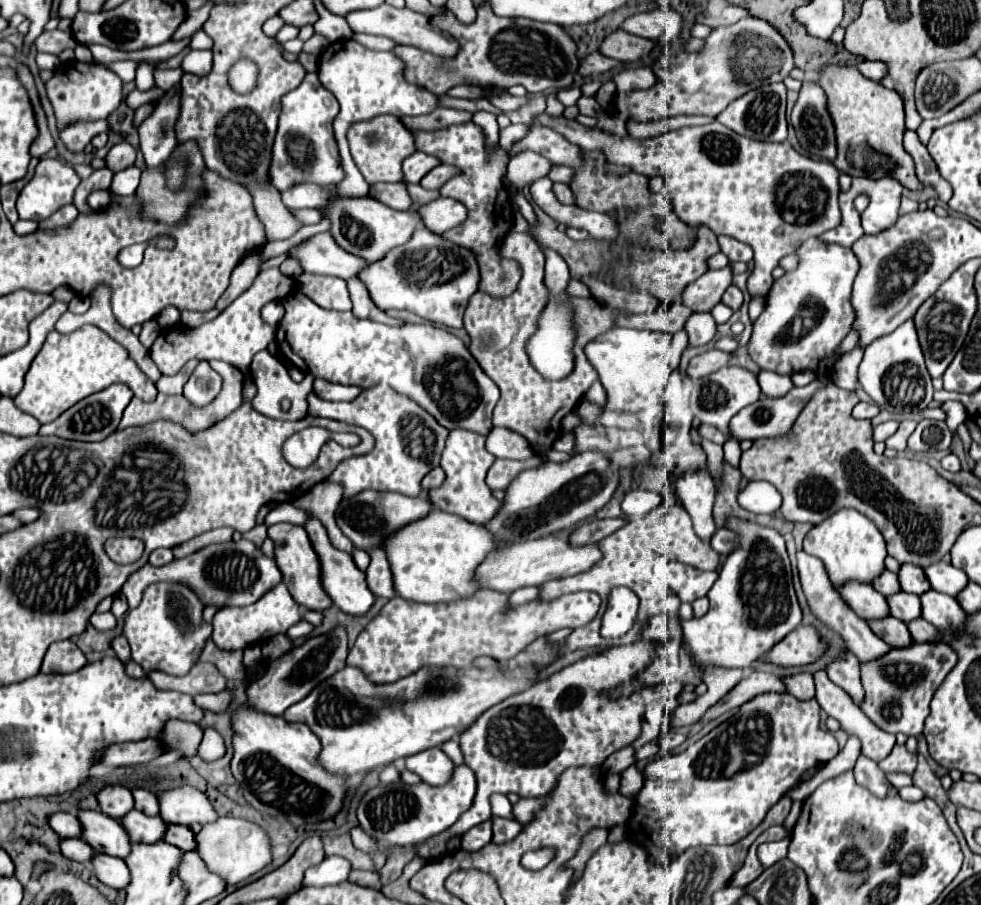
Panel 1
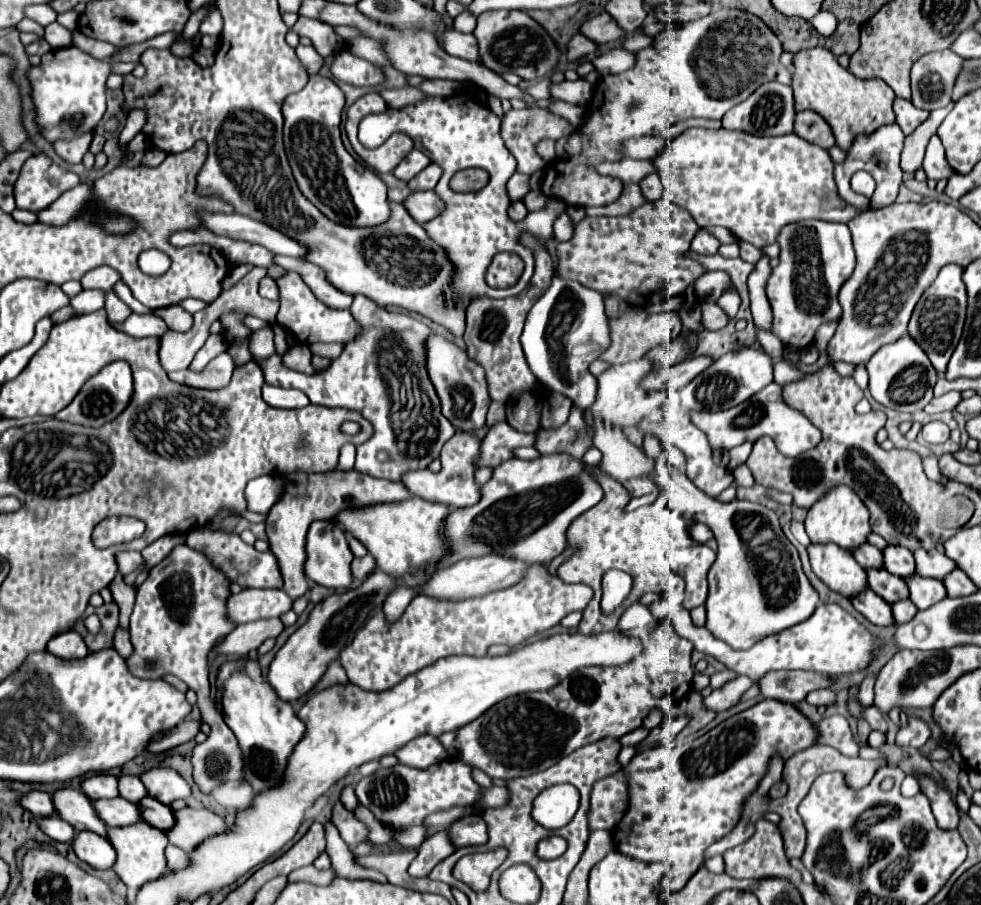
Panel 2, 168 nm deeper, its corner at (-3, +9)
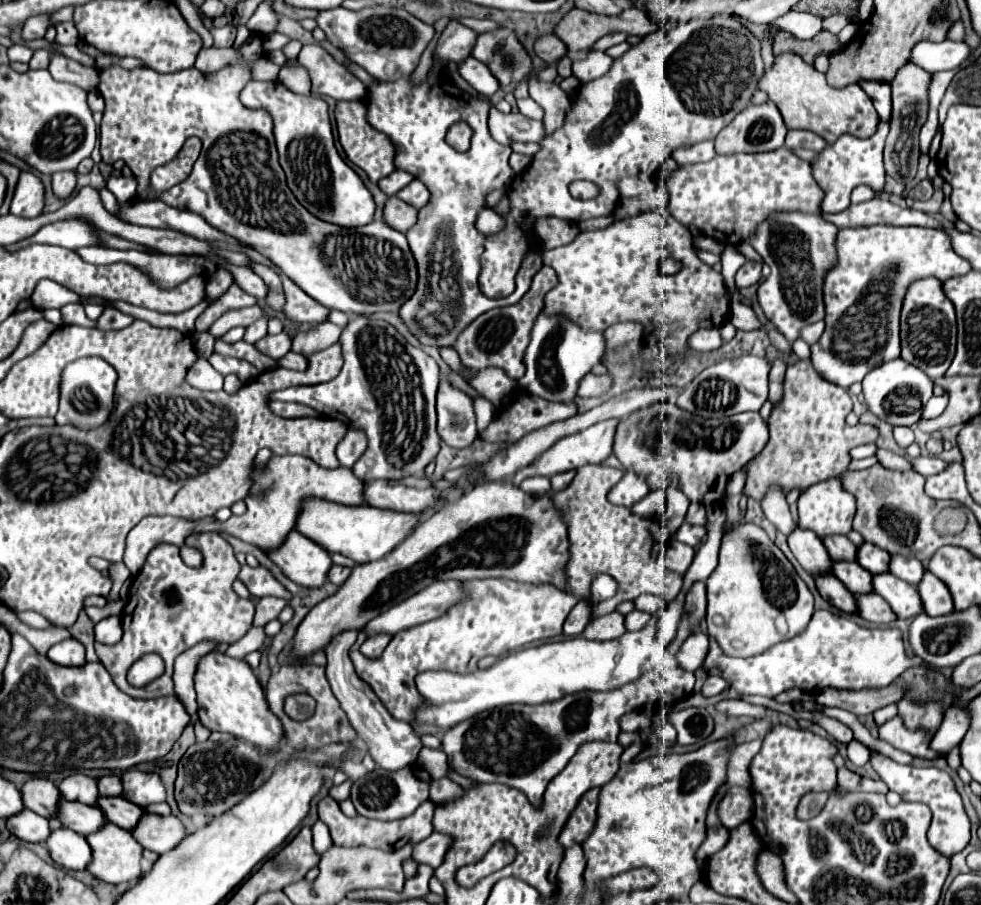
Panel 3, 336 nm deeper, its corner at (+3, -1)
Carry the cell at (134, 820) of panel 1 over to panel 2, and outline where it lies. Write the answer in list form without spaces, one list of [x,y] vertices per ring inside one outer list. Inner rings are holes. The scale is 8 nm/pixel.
[[[123,797],[117,799],[103,799],[103,801],[95,801],[95,811],[99,813],[99,817],[109,825],[109,827],[125,827],[125,825],[135,825],[139,821],[143,821],[139,807]]]

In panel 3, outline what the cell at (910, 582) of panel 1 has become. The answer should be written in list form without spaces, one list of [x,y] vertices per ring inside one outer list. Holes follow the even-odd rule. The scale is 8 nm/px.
[[[863,543],[857,547],[857,563],[869,573],[885,573],[889,567],[889,553],[873,543]]]

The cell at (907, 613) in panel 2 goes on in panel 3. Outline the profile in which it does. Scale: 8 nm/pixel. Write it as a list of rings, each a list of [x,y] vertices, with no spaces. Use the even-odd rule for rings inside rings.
[[[871,593],[871,595],[853,595],[853,597],[857,603],[857,613],[861,613],[861,617],[865,621],[887,625],[887,623],[897,619],[897,617],[893,617],[893,611],[885,603],[885,599],[881,599],[879,595]]]

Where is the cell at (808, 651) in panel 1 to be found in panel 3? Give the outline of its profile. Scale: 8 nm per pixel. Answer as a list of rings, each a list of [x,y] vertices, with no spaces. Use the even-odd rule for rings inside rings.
[[[815,611],[813,619],[805,627],[797,639],[787,639],[781,641],[769,651],[755,655],[755,657],[729,657],[721,651],[719,643],[709,637],[709,653],[703,663],[703,671],[709,675],[719,675],[723,677],[729,687],[735,687],[743,695],[765,695],[775,699],[779,693],[787,689],[801,689],[805,693],[819,693],[823,687],[835,687],[835,689],[867,689],[867,687],[887,687],[893,683],[905,669],[915,665],[915,657],[905,655],[905,643],[903,643],[903,633],[899,629],[887,627],[887,629],[865,629],[859,627],[855,621],[835,615],[831,611]]]

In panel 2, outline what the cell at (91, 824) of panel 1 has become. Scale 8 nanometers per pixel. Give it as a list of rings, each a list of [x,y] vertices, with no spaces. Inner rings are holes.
[[[61,789],[53,795],[57,813],[75,829],[75,831],[93,831],[101,837],[107,837],[107,825],[105,821],[99,821],[99,815],[95,813],[93,801],[83,793],[75,789]]]

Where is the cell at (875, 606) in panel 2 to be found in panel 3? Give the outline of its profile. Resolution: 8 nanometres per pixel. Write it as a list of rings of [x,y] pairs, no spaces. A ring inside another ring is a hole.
[[[825,575],[825,579],[815,579],[815,585],[825,601],[829,601],[831,605],[835,605],[845,613],[857,613],[851,591],[847,591],[847,587],[835,575]]]

